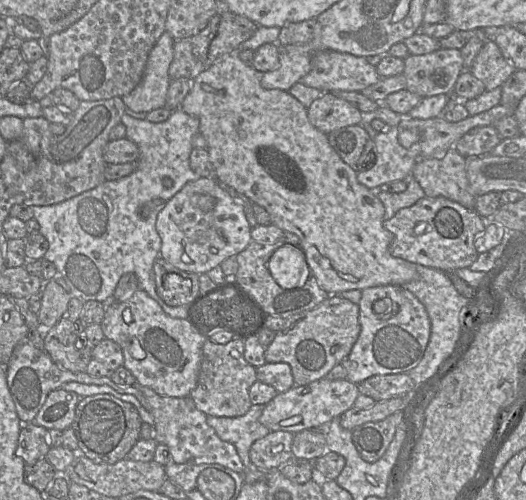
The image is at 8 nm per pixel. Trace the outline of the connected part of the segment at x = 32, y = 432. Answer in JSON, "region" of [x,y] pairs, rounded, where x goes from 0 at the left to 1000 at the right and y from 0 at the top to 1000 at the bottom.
{"region":[[[44,846],[30,908],[44,918],[48,928],[65,928],[74,918],[86,916],[97,890],[91,858],[67,846]]]}

